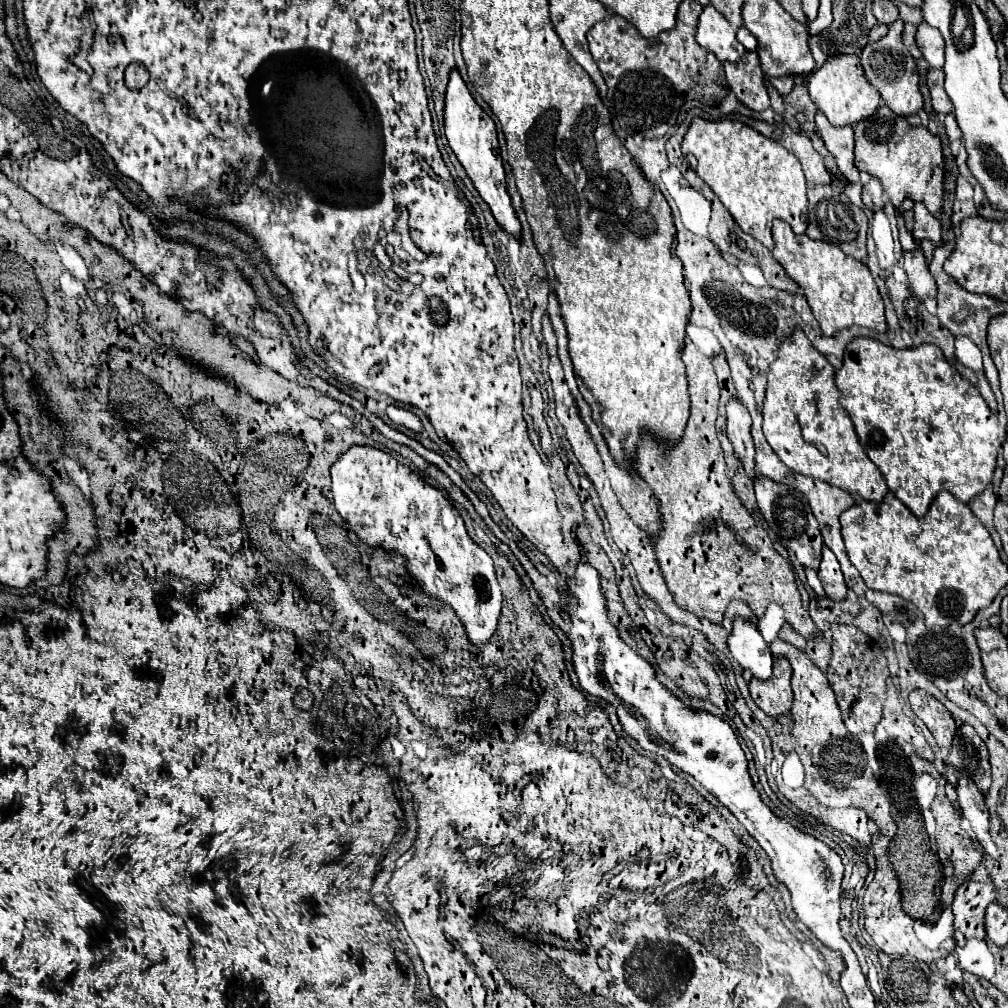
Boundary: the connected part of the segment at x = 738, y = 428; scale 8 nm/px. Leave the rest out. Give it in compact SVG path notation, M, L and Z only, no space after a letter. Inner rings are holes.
M730 400L726 406L728 414L728 440L746 472L748 478L756 478L756 462L754 462L754 442L750 436L750 414L738 400Z

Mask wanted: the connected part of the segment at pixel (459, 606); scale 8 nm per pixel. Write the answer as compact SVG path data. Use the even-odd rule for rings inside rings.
M352 446L348 452L340 454L338 460L332 464L330 474L332 474L332 494L334 494L336 510L342 518L346 519L351 529L356 529L355 533L360 540L370 548L381 547L388 552L400 553L404 556L410 578L418 582L428 596L438 598L440 602L452 606L452 610L456 612L456 616L460 618L466 630L470 644L480 646L488 642L496 632L496 624L502 608L502 594L494 576L492 558L468 536L466 524L460 512L454 508L454 504L438 488L432 488L428 482L424 482L424 478L418 472L400 464L388 452L370 446ZM360 522L370 522L370 529L363 531L362 528L356 528Z

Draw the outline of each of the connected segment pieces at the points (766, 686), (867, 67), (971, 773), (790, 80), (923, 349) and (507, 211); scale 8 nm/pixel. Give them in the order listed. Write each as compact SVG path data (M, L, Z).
M786 658L774 660L774 672L770 680L750 680L750 696L760 710L768 716L786 716L792 706L792 688L790 688L792 668Z
M896 20L894 24L890 24L888 34L878 40L868 44L862 50L862 68L864 68L864 76L868 78L868 82L880 92L882 102L900 118L906 118L910 114L918 114L922 110L922 94L918 90L918 70L916 70L916 60L910 56L910 52L904 48L902 44L902 28L904 22Z
M962 724L958 728L948 762L956 768L956 772L964 772L964 776L968 776L980 788L982 794L988 792L992 784L988 750L984 740L976 734L972 726Z
M784 76L784 78L770 78L770 84L778 90L780 96L790 94L790 90L794 88L794 76Z
M854 338L846 350L844 350L844 366L836 372L836 386L840 390L840 404L842 408L850 414L852 422L854 422L854 428L856 428L856 434L860 438L860 446L862 450L866 452L866 456L876 464L876 468L882 472L888 488L892 490L892 494L902 502L906 504L918 518L922 518L926 514L926 510L930 508L930 504L936 500L936 496L946 490L946 492L952 492L952 496L956 496L958 500L962 502L968 502L970 498L978 496L992 480L992 474L994 474L994 468L996 468L996 458L998 458L998 450L1000 450L1000 428L998 428L998 418L992 416L988 404L984 402L984 398L980 396L978 388L972 386L966 378L962 378L952 364L948 364L948 360L944 358L942 350L938 346L932 346L932 344L924 344L924 346L916 346L916 348L902 348L902 350L896 350L892 346L884 346L882 342L878 340L872 340L872 338Z
M452 68L448 90L446 90L446 108L444 108L444 126L446 126L448 146L458 156L460 164L466 168L470 180L474 182L476 190L484 198L484 202L490 206L498 224L506 232L520 238L520 222L514 214L514 208L512 208L512 202L510 202L510 196L508 196L508 190L506 190L498 132L496 132L496 126L494 126L492 120L482 120L482 114L484 114L484 110L472 98L466 82L458 74L458 68Z

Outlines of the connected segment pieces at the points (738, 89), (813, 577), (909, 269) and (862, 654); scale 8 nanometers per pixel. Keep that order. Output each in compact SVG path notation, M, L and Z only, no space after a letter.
M744 52L740 62L724 62L726 80L736 98L750 110L770 108L770 98L764 86L764 74L756 52Z
M807 568L805 570L806 578L807 578L807 583L811 588L813 588L815 594L819 597L824 597L826 596L825 591L822 587L821 581L818 578L817 572Z
M920 248L904 252L904 270L908 276L908 288L916 300L924 300L926 296L936 298L936 282L928 272L924 254Z
M832 626L832 660L828 666L828 682L836 694L842 720L854 734L872 732L882 718L882 704L886 700L886 678L890 676L886 658L876 640L868 638L856 626Z

